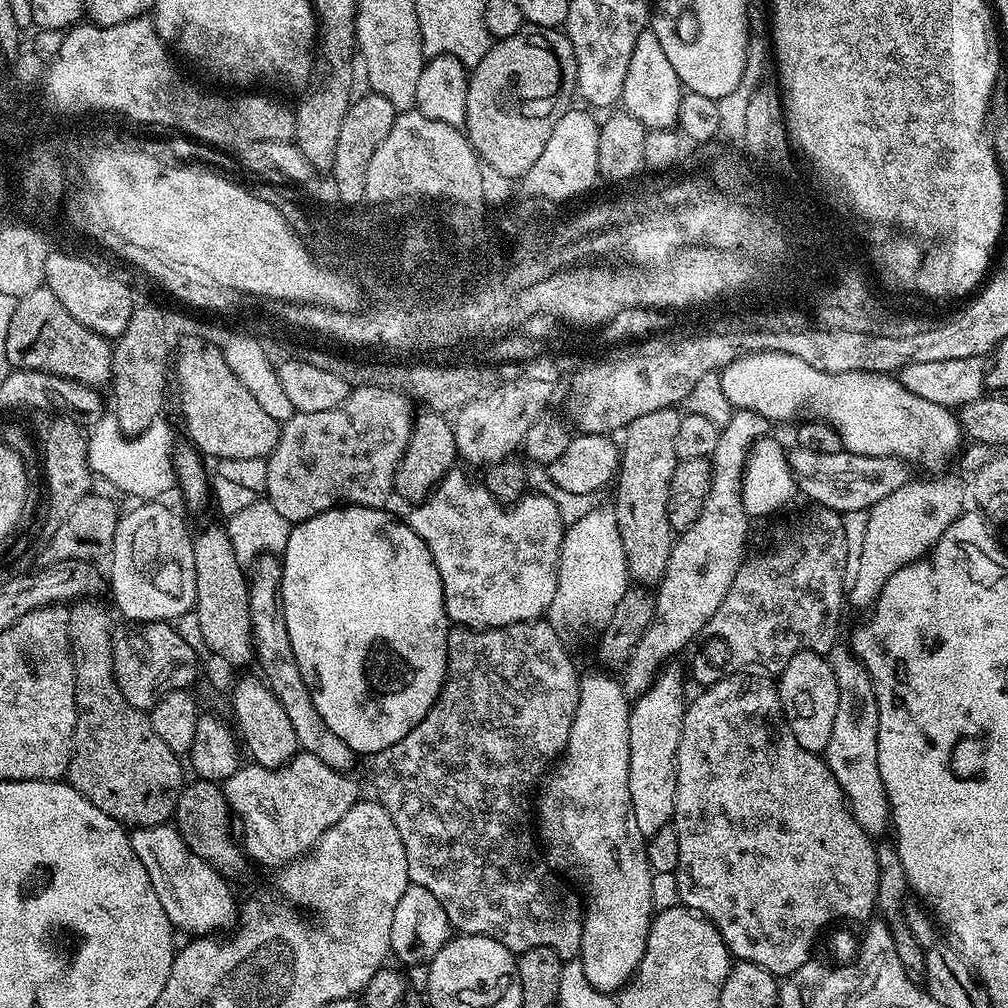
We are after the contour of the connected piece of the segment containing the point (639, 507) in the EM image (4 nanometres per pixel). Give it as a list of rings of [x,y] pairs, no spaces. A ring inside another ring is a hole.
[[[675,407],[654,410],[635,418],[623,429],[620,466],[614,477],[616,521],[626,550],[628,575],[637,585],[656,586],[664,577],[674,543],[674,531],[667,517],[667,495],[678,461],[674,450],[681,413]]]

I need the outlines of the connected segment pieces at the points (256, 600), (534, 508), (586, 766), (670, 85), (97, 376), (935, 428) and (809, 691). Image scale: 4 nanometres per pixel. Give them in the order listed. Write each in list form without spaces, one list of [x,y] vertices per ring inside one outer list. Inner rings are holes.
[[[267,554],[257,559],[250,568],[248,606],[250,608],[250,622],[252,623],[254,664],[255,667],[260,667],[258,669],[259,675],[268,685],[268,689],[275,694],[278,702],[282,702],[286,715],[290,718],[290,726],[294,726],[297,745],[303,751],[312,752],[318,758],[322,758],[322,762],[326,762],[326,766],[330,766],[339,772],[348,772],[351,769],[351,764],[358,760],[357,753],[352,752],[350,746],[346,746],[346,742],[342,742],[342,738],[338,738],[338,734],[334,734],[334,730],[330,730],[330,726],[326,726],[326,722],[322,722],[322,714],[318,714],[318,710],[312,701],[312,692],[306,686],[306,682],[298,670],[298,662],[294,658],[294,646],[290,646],[290,634],[286,634],[286,618],[280,597],[281,567],[281,561],[275,555]]]
[[[453,470],[441,478],[435,488],[415,505],[406,522],[422,538],[434,558],[438,578],[442,580],[444,609],[453,625],[483,630],[501,628],[527,620],[539,620],[554,602],[560,547],[565,523],[561,505],[551,495],[525,494],[514,504],[499,504],[484,488],[464,472]]]
[[[580,676],[578,710],[570,726],[568,744],[555,767],[543,777],[538,788],[540,805],[534,808],[543,857],[553,871],[579,889],[586,901],[578,957],[582,970],[586,970],[590,986],[607,994],[619,993],[631,980],[646,950],[646,938],[654,915],[651,902],[653,870],[648,864],[648,845],[642,830],[638,830],[634,806],[630,802],[629,711],[630,698],[617,677],[615,680],[612,676]]]
[[[647,27],[638,34],[638,42],[634,42],[634,54],[630,54],[630,67],[626,69],[626,82],[622,97],[623,111],[634,114],[645,129],[662,128],[672,130],[677,127],[678,102],[682,95],[680,76],[674,74],[674,66],[666,59],[666,50],[662,50],[662,42],[658,42],[658,34]]]
[[[48,287],[30,290],[30,294],[19,297],[14,310],[14,318],[10,318],[10,331],[6,334],[6,358],[13,369],[38,370],[49,372],[51,376],[63,376],[81,386],[100,390],[112,378],[112,349],[109,337],[99,336],[94,330],[82,326],[78,318],[66,311],[66,306],[54,298]]]
[[[760,351],[742,356],[730,362],[719,373],[722,391],[732,403],[733,409],[750,408],[762,414],[769,422],[786,420],[799,408],[809,404],[811,415],[818,420],[825,420],[838,434],[844,443],[844,451],[862,454],[863,456],[897,456],[909,465],[940,464],[947,456],[959,453],[962,433],[957,413],[951,408],[943,408],[934,402],[926,402],[926,398],[918,398],[918,394],[910,394],[906,386],[902,386],[895,375],[883,372],[843,372],[830,374],[822,370],[814,370],[810,362],[802,362],[802,358],[794,358],[781,352]]]
[[[799,651],[779,673],[777,692],[791,733],[803,749],[820,754],[830,742],[838,712],[838,684],[831,663],[814,651]]]

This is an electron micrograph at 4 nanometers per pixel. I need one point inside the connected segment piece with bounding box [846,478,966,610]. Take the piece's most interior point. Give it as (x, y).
(903, 527)

